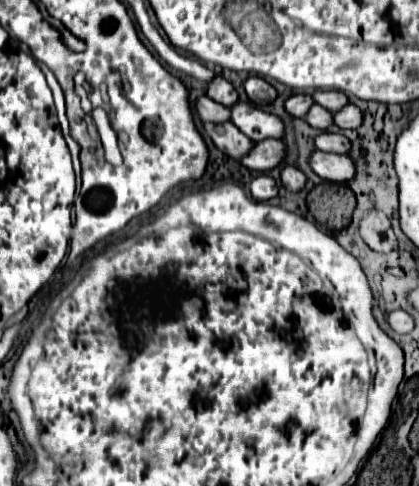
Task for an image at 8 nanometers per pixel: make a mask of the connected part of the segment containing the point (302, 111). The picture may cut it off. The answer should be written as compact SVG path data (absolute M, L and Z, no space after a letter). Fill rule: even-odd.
M296 94L296 96L290 96L286 100L286 110L288 110L288 114L292 114L296 118L304 118L312 104L314 104L312 96L308 96L308 94Z

